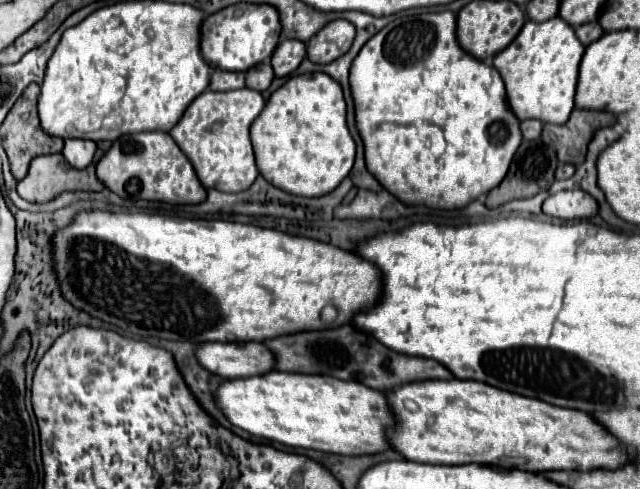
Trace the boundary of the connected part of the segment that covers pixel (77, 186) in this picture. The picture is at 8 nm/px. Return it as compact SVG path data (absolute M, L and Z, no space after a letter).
M62 154L36 156L24 180L18 182L18 194L30 202L48 202L62 190L102 190L96 176L96 160L84 168L72 168Z

